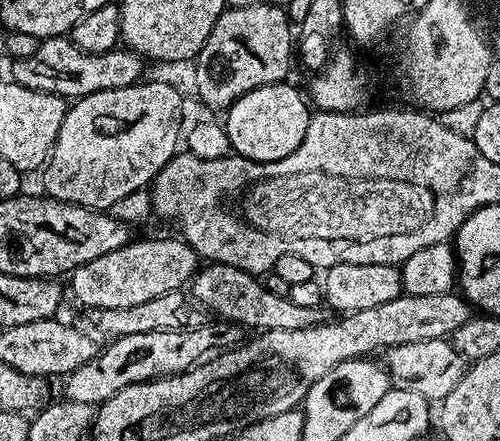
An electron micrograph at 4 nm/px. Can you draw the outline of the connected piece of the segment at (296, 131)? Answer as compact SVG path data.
M285 81L262 85L258 89L250 89L250 93L238 97L238 101L230 104L222 122L235 154L250 161L269 163L294 153L294 149L302 145L302 137L306 137L313 112L308 111L310 103L305 92L301 88L300 92L290 84Z

